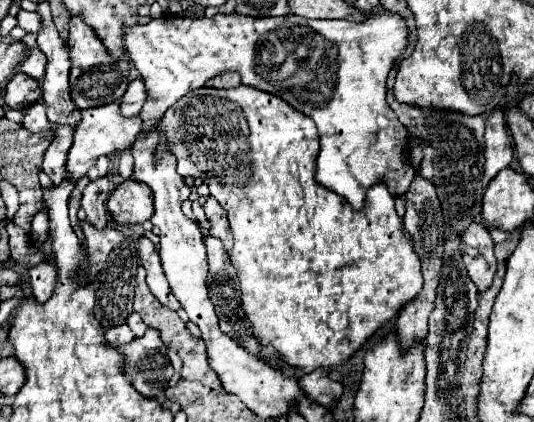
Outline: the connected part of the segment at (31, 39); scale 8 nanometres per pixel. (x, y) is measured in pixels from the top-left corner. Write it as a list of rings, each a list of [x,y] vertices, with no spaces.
[[[27,32],[22,41],[27,44],[29,52],[27,52],[27,56],[25,56],[25,60],[23,60],[23,64],[21,64],[19,70],[25,72],[25,74],[29,74],[29,76],[35,78],[35,80],[43,80],[43,72],[45,72],[47,58],[43,56],[43,52],[39,50],[39,46],[37,46],[37,42],[35,42],[35,34]]]

